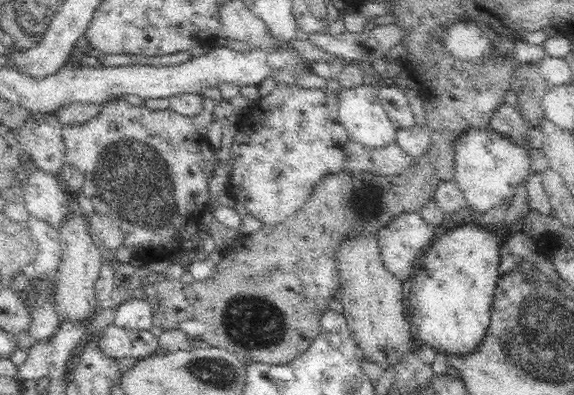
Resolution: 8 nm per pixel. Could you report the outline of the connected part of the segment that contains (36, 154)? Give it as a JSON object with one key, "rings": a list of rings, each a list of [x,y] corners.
{"rings":[[[31,113],[16,137],[18,144],[20,144],[21,154],[26,154],[28,160],[32,160],[34,165],[42,171],[56,175],[65,163],[65,145],[64,140],[62,140],[61,124],[55,115]]]}

